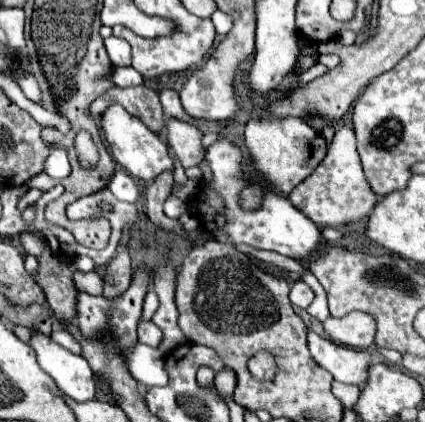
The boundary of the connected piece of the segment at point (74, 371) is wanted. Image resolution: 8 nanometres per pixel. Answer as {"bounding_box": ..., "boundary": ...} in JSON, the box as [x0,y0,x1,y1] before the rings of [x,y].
{"bounding_box":[32,332,96,402],"boundary":[[[34,332],[32,348],[36,350],[40,368],[50,374],[56,386],[78,402],[88,402],[96,398],[96,380],[88,362],[82,356],[54,344],[48,336]]]}

